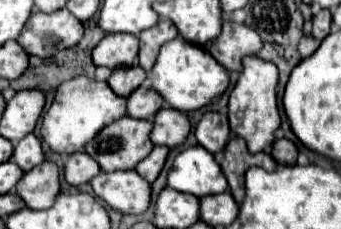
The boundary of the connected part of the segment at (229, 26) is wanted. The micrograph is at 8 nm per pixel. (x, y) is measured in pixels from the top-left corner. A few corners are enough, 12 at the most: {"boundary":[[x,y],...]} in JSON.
{"boundary":[[224,21],[208,51],[228,71],[240,71],[242,57],[258,53],[254,29]]}

